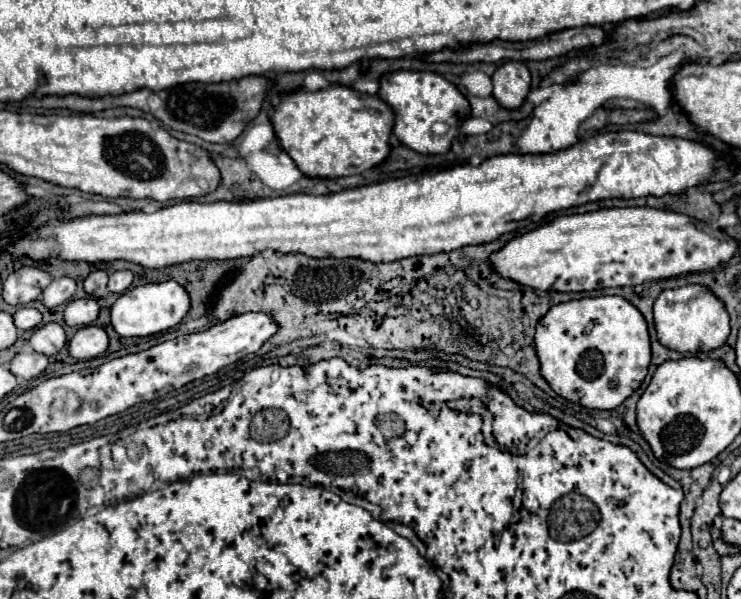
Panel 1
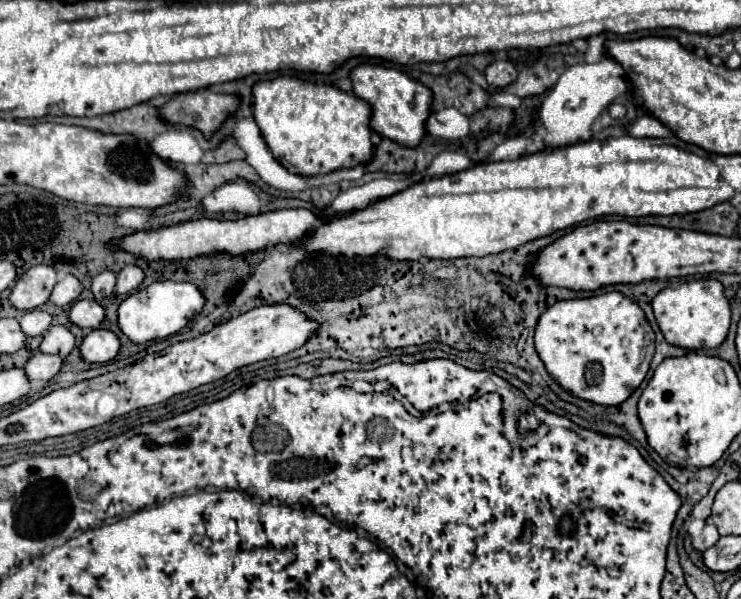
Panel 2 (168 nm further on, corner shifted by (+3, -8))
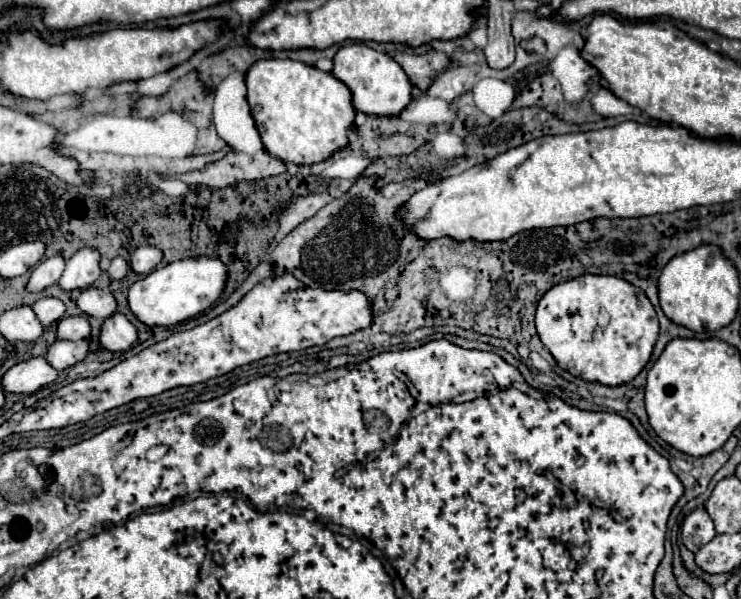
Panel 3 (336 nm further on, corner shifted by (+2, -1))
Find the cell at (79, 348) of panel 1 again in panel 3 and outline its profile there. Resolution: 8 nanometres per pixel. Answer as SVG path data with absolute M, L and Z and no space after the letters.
M114 313L102 323L100 345L108 351L126 351L138 339L138 329L124 313Z

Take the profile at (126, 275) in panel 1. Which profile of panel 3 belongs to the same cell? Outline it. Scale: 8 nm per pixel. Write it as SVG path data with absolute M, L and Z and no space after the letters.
M142 245L138 247L132 257L130 257L130 267L136 273L150 273L152 269L156 269L156 265L162 261L162 251L158 247L152 245Z

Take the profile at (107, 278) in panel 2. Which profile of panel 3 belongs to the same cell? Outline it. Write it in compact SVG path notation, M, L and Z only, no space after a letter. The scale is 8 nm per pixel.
M114 257L106 269L110 279L122 279L126 275L126 271L128 271L128 261L124 257Z

